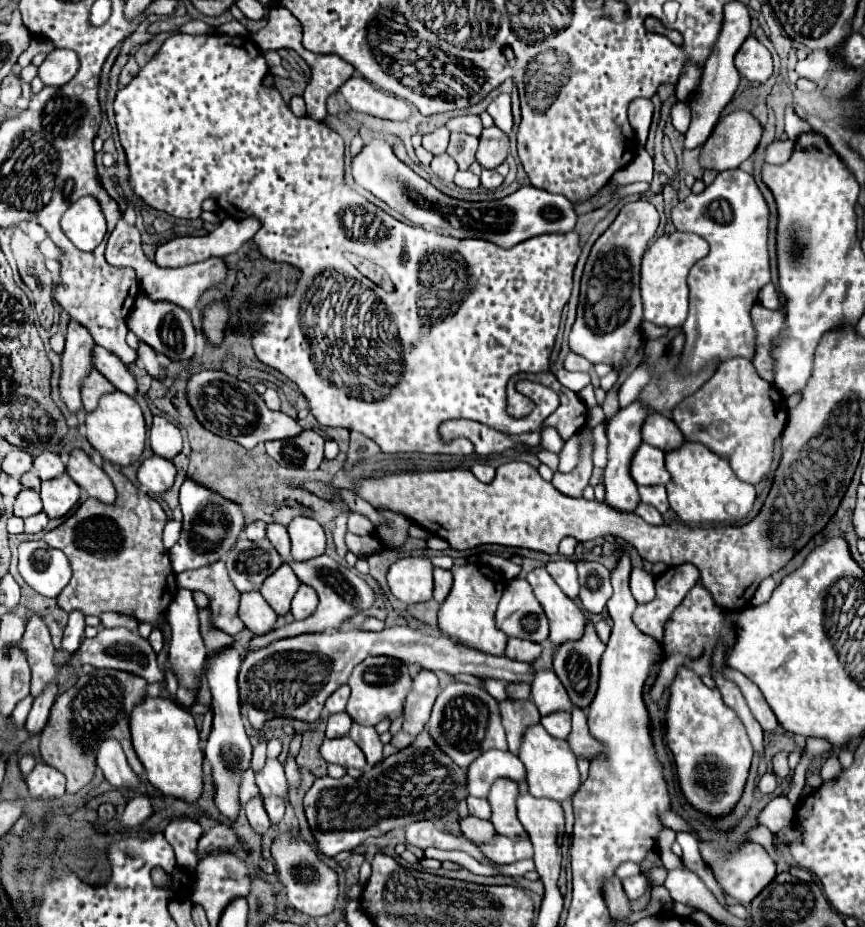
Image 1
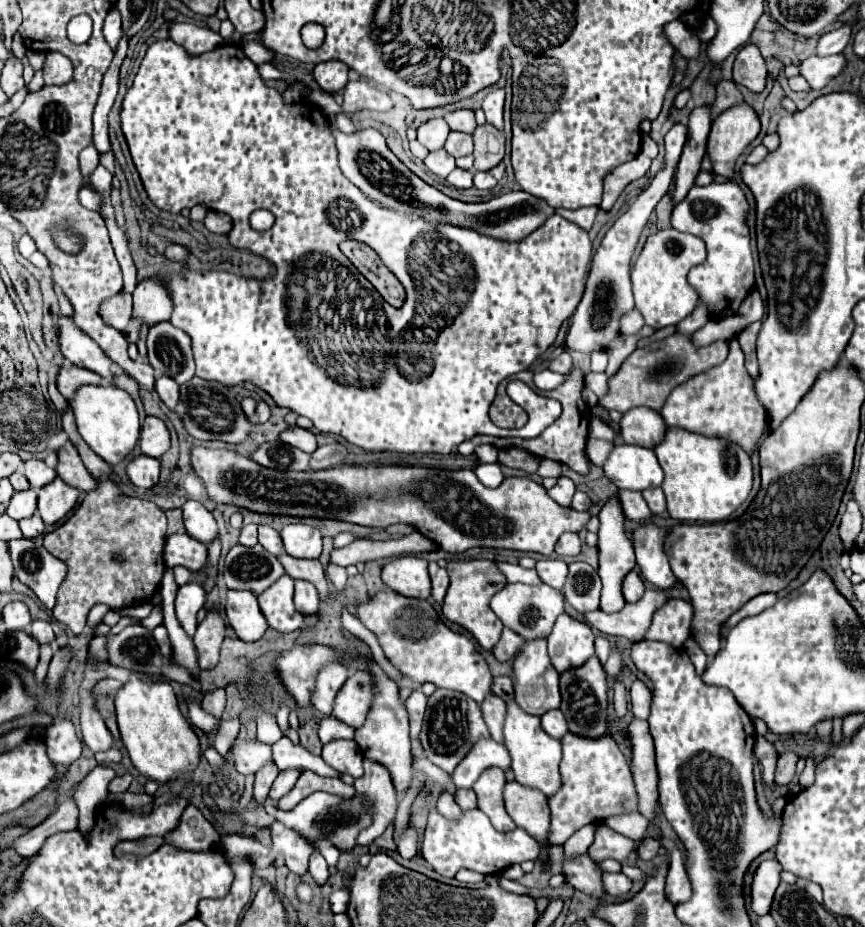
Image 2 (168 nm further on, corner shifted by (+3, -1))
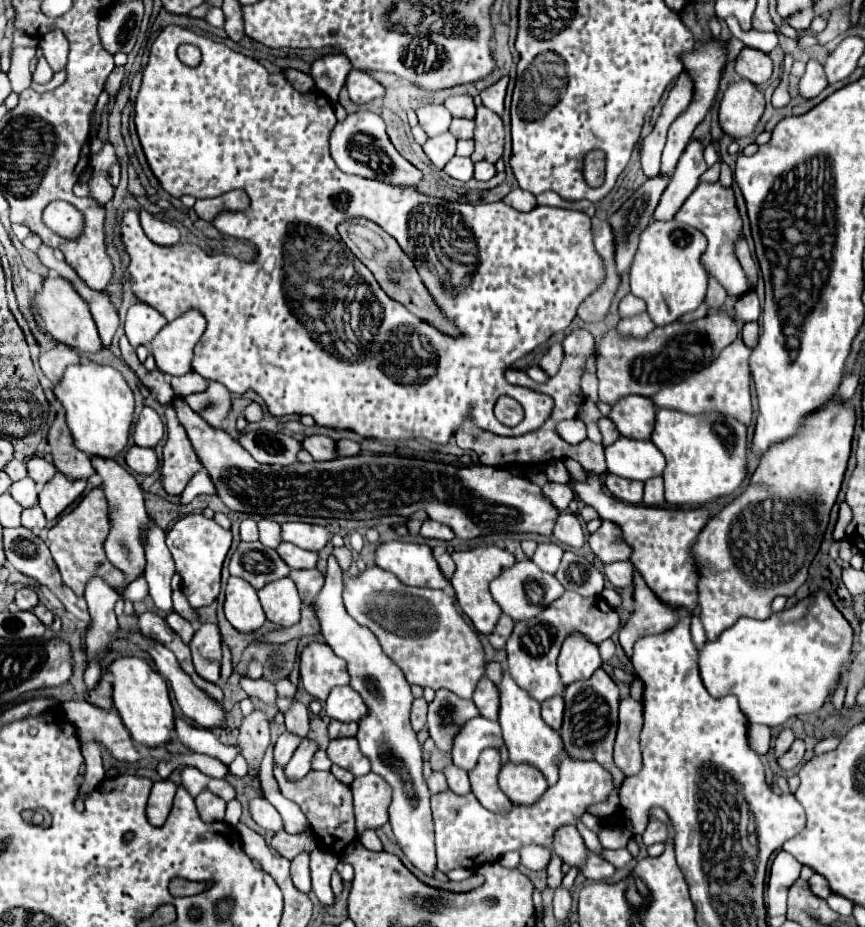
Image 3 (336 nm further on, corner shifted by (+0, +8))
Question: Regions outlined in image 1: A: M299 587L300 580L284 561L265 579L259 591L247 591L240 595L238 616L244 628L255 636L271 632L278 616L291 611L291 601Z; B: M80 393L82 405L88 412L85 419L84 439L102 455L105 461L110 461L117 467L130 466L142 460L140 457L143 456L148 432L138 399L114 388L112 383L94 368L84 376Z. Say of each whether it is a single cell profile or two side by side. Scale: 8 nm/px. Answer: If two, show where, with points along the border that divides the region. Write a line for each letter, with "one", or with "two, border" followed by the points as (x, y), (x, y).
A: two, border (259, 591), (265, 602), (278, 615)
B: two, border (117, 390), (103, 394), (98, 399), (95, 407), (87, 411)

